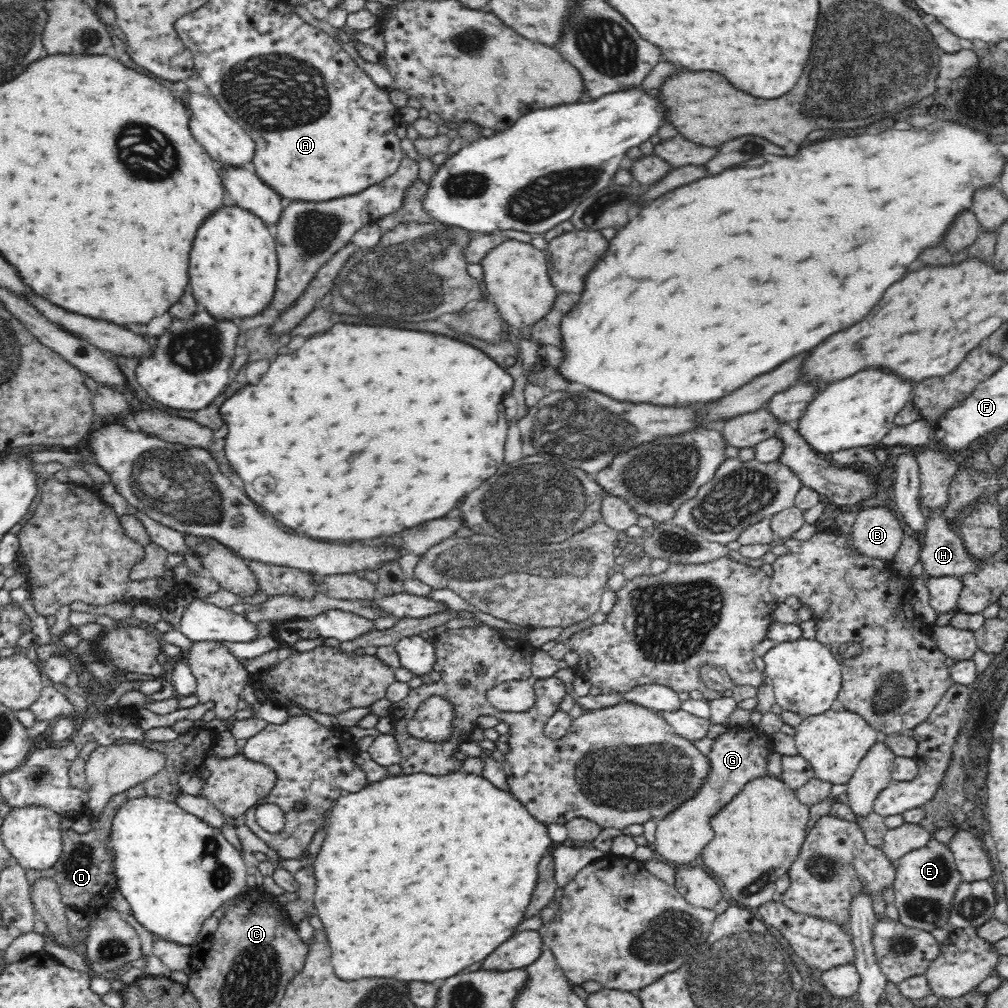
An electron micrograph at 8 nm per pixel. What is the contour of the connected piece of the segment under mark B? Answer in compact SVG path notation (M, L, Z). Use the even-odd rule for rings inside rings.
M889 506L862 509L852 525L852 544L857 553L890 562L900 549L904 529Z

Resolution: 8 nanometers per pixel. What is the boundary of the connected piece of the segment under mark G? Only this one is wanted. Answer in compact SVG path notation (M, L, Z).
M754 725L730 727L720 735L708 756L710 774L702 790L682 803L676 812L656 822L655 841L652 844L656 856L674 868L690 866L691 862L699 859L706 844L714 838L714 831L708 824L710 818L741 792L750 780L766 777L767 759L773 751L770 736L758 731Z

